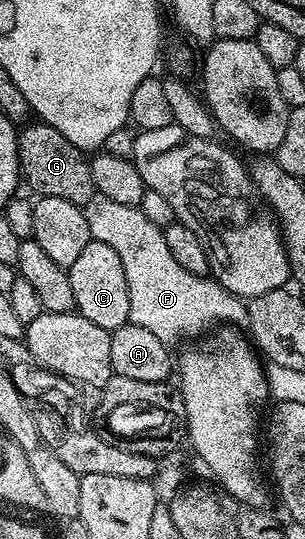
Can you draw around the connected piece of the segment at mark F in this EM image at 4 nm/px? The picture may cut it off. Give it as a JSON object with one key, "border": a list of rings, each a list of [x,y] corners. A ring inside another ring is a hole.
{"border":[[[94,197],[83,210],[90,236],[103,241],[103,245],[111,245],[111,249],[119,253],[119,261],[123,261],[123,273],[127,273],[127,297],[131,301],[130,323],[143,325],[143,329],[150,330],[166,345],[173,345],[175,341],[195,337],[218,325],[246,322],[246,304],[219,286],[216,279],[187,273],[187,269],[171,257],[164,230],[149,221],[140,206],[119,205],[116,201]]]}

